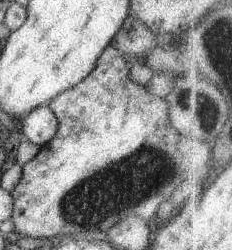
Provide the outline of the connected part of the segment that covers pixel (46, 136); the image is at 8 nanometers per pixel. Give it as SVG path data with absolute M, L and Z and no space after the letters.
M48 106L32 110L23 120L21 132L29 142L43 146L57 132L58 120Z

